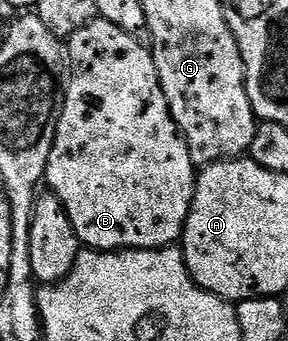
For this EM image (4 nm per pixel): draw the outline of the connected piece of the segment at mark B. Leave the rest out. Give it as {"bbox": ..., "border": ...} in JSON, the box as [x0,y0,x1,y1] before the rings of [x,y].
{"bbox":[46,18,197,252],"border":[[[97,18],[94,22],[82,26],[82,30],[78,30],[78,34],[70,37],[66,44],[66,56],[70,61],[70,79],[66,84],[64,109],[58,122],[58,134],[50,150],[46,184],[62,202],[81,245],[97,252],[119,252],[125,248],[166,248],[175,245],[183,237],[184,223],[190,214],[190,206],[196,193],[197,165],[192,163],[188,143],[185,142],[180,127],[174,122],[164,87],[160,85],[158,70],[154,66],[151,51],[145,45],[143,48],[136,40],[139,39],[133,33],[114,26],[108,20]]]}

